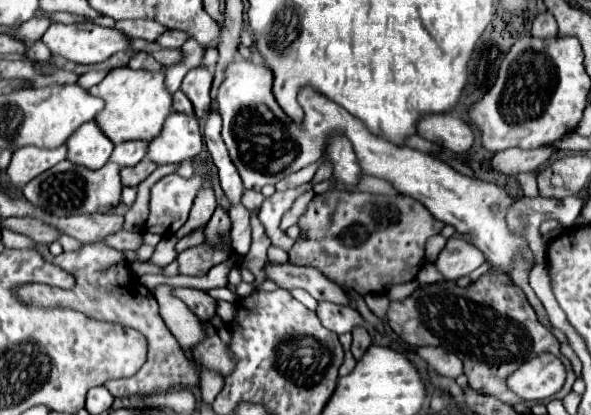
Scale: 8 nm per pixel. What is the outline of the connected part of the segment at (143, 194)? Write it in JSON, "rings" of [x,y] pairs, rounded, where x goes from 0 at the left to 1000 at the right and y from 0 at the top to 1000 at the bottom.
{"rings":[[[266,402],[245,436],[242,446],[235,446],[232,455],[232,480],[228,489],[218,499],[218,508],[212,513],[212,533],[208,533],[208,552],[242,552],[245,533],[249,533],[249,513],[252,513],[252,455],[259,441],[266,441],[272,427],[293,417],[296,402]]]}

